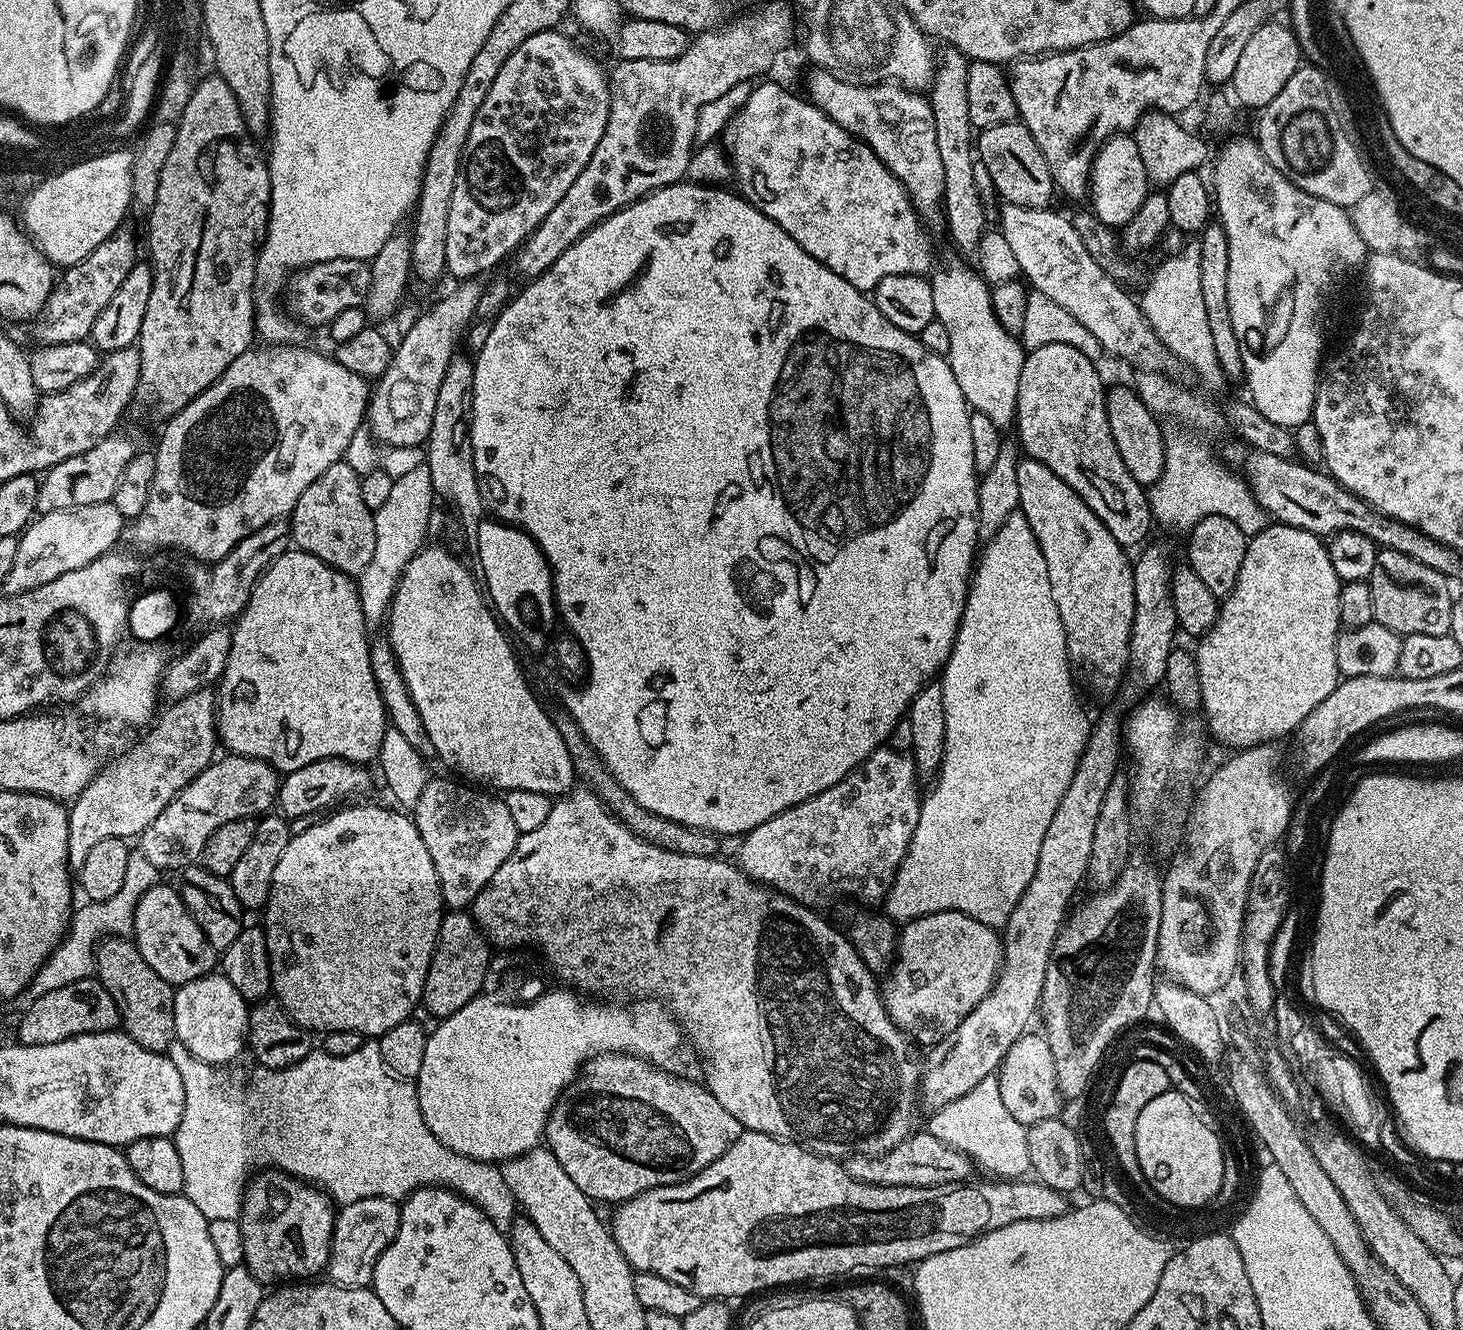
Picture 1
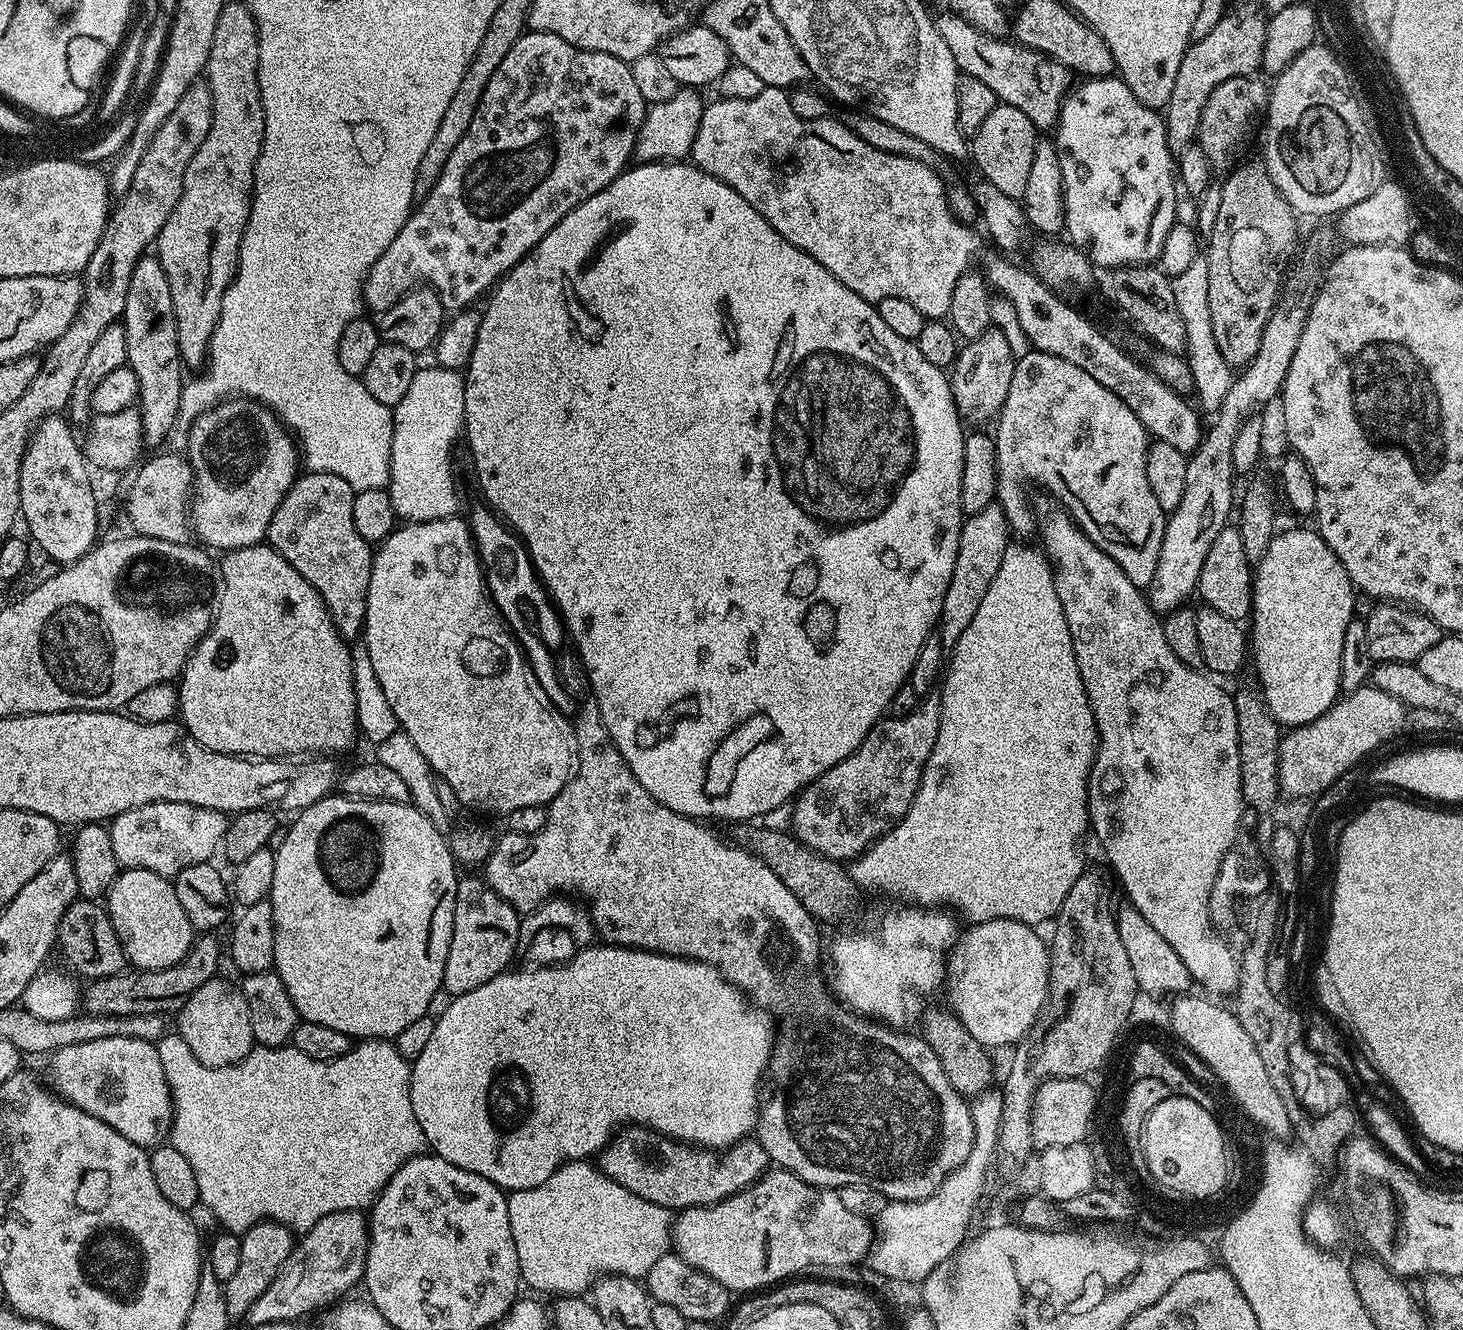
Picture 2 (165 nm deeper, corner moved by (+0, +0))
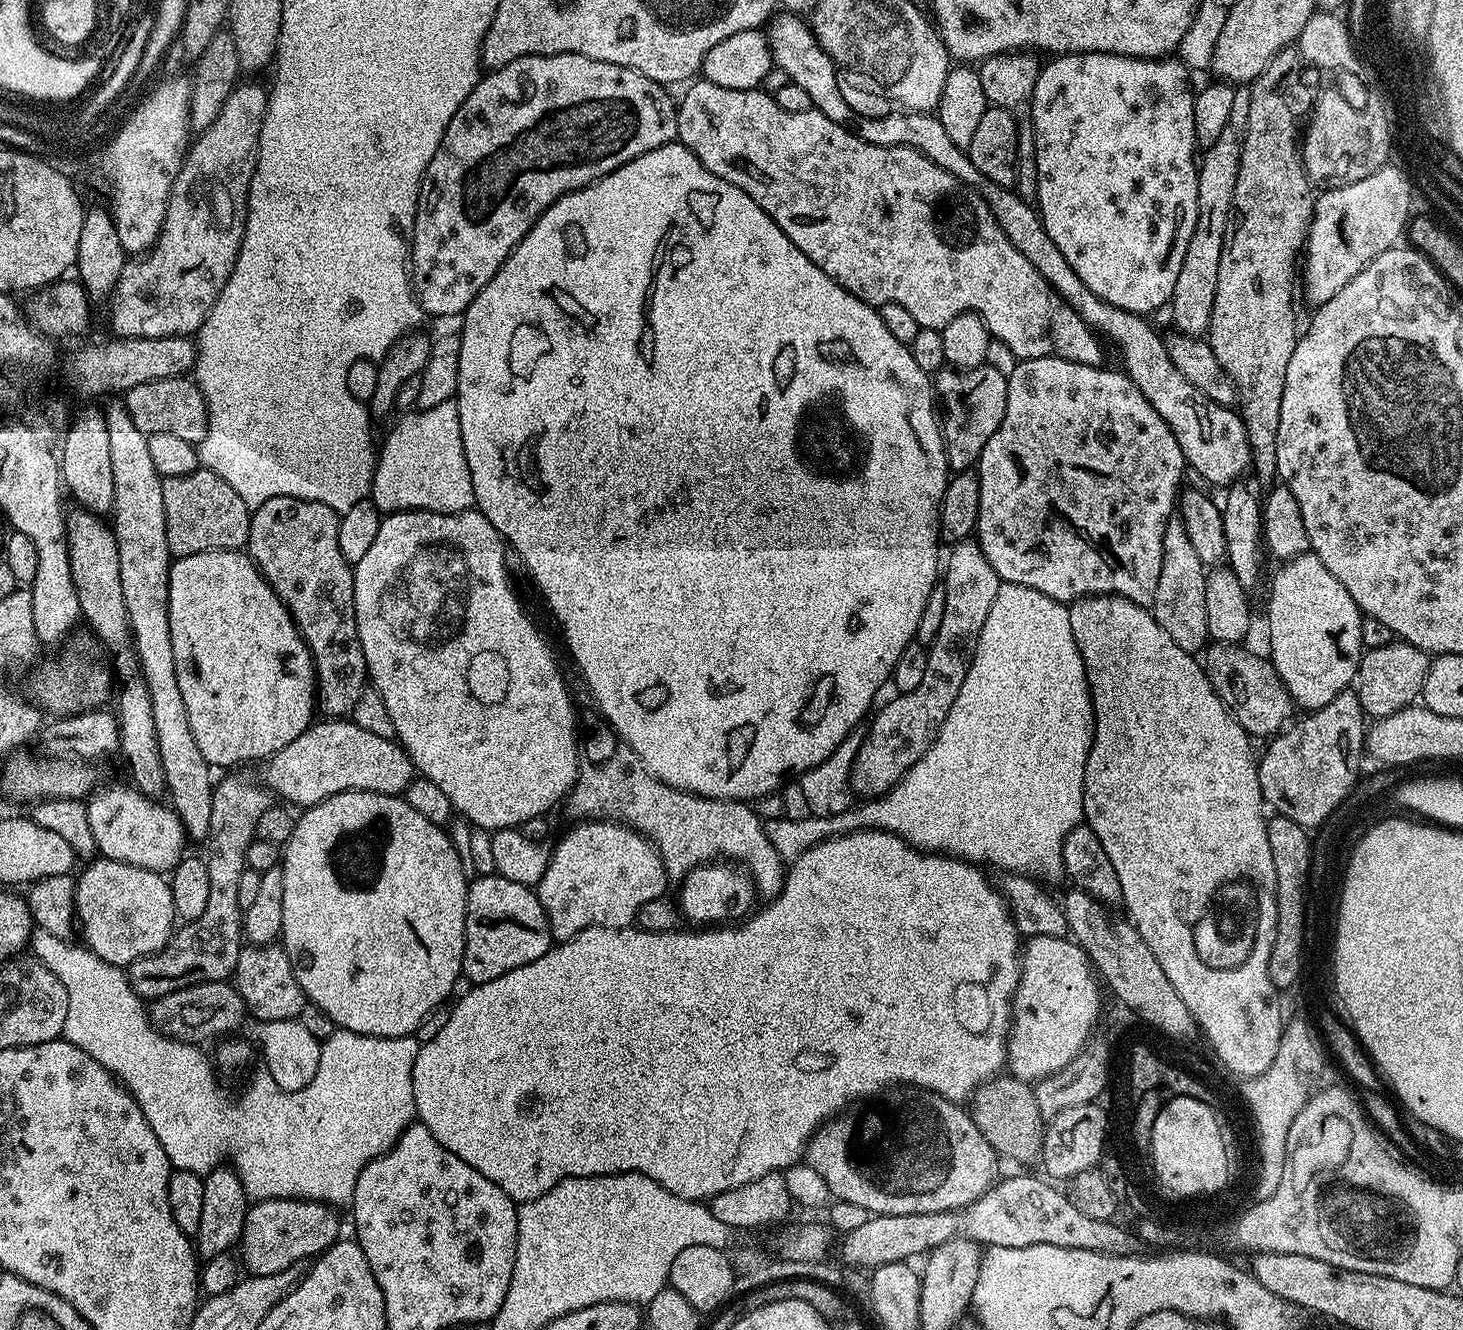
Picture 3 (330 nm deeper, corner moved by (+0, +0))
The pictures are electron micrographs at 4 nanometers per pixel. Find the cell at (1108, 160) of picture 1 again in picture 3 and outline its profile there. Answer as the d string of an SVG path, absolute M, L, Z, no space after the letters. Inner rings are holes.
M1069 52L1067 54L1057 55L1049 64L1045 63L1041 67L1038 74L1038 82L1034 86L1034 98L1032 99L1032 115L1030 117L1030 131L1034 138L1034 146L1038 150L1038 190L1034 201L1035 207L1040 213L1040 221L1044 223L1046 234L1050 234L1050 242L1054 242L1054 246L1058 246L1058 250L1062 250L1062 258L1066 258L1066 262L1070 266L1070 270L1074 270L1074 274L1078 274L1078 278L1082 278L1082 282L1086 282L1088 287L1095 296L1102 298L1106 302L1110 302L1114 306L1118 306L1122 310L1132 312L1136 316L1147 317L1148 312L1156 312L1160 307L1167 305L1171 301L1174 294L1174 282L1178 282L1178 274L1182 271L1182 258L1186 258L1186 246L1190 246L1190 234L1194 234L1194 226L1198 218L1198 178L1196 170L1198 167L1198 145L1196 135L1194 134L1194 88L1188 85L1189 69L1176 58L1161 58L1159 60L1139 60L1133 56L1115 56L1109 52Z

